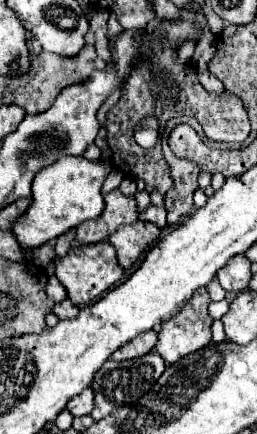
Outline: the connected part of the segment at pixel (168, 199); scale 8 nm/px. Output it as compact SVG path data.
M164 134L162 138L162 152L164 152L164 158L170 166L170 174L172 174L172 188L166 192L164 196L164 208L168 212L168 224L178 224L182 218L186 218L192 210L194 210L194 202L192 202L192 194L194 190L198 188L198 182L196 182L196 176L200 172L198 166L188 166L186 160L182 158L176 158L172 152L170 152L170 146L168 146L168 136Z

